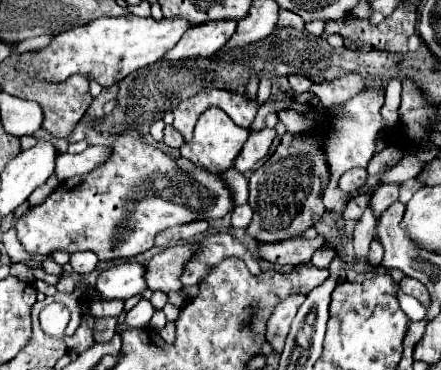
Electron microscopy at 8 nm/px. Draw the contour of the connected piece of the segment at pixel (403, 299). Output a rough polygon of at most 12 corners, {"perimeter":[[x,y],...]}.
{"perimeter":[[397,289],[401,309],[411,321],[425,317],[425,309],[415,297]]}

